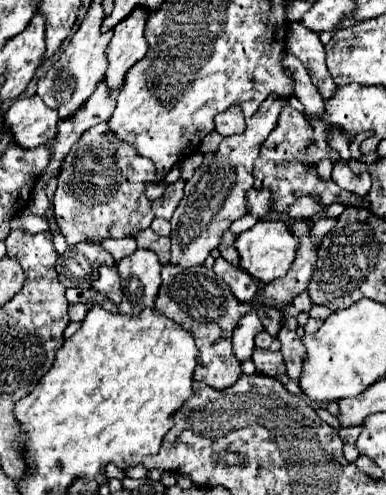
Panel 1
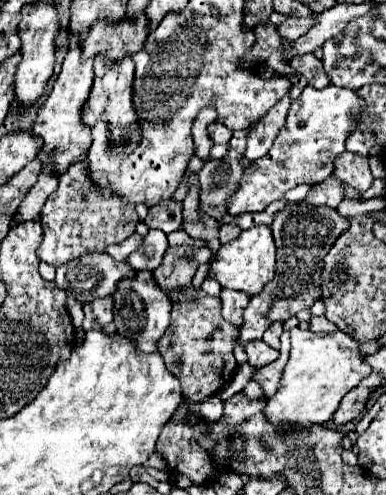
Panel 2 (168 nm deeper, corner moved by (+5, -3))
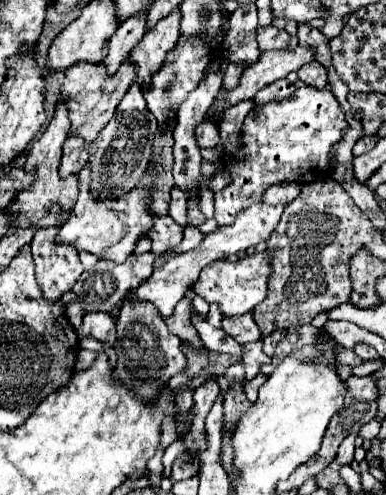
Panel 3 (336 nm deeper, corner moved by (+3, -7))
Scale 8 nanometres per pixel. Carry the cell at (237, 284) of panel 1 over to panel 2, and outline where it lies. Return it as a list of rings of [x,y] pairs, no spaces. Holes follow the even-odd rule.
[[[222,291],[220,301],[222,301],[222,317],[232,325],[242,327],[242,313],[244,313],[250,297],[242,295],[240,291]]]

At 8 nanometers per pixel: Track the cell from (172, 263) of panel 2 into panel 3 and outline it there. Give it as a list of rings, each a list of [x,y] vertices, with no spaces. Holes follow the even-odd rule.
[[[184,297],[176,305],[174,313],[168,319],[164,319],[164,323],[170,333],[178,335],[182,341],[188,341],[194,347],[200,347],[200,337],[198,337],[194,325],[190,323],[190,311],[192,311],[192,301],[188,297]]]

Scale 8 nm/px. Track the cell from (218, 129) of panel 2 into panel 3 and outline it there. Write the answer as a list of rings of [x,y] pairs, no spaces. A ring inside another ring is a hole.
[[[204,121],[196,127],[196,141],[200,147],[216,147],[218,145],[218,127],[210,121]]]

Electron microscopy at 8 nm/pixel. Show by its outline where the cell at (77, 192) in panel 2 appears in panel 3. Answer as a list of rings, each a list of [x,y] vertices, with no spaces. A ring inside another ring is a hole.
[[[46,227],[36,231],[30,247],[36,263],[36,281],[46,299],[60,299],[70,291],[82,273],[78,251],[68,243],[56,243],[60,227]]]

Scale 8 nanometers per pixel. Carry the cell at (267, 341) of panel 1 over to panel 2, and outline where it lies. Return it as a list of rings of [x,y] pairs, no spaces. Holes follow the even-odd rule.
[[[254,341],[246,345],[246,355],[248,355],[248,363],[256,369],[272,363],[278,359],[278,351],[268,347],[264,341]]]

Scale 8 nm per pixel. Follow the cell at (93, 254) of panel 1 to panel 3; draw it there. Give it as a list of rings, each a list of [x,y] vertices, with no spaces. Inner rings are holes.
[[[144,253],[140,257],[130,255],[126,263],[114,265],[110,271],[84,271],[72,287],[72,293],[76,293],[76,301],[66,305],[66,317],[74,325],[74,329],[80,329],[82,315],[88,311],[112,311],[112,307],[116,307],[116,303],[120,303],[120,299],[128,295],[128,291],[132,291],[132,287],[138,287],[140,283],[144,283],[144,279],[148,279],[148,275],[152,275],[152,261],[154,253]]]

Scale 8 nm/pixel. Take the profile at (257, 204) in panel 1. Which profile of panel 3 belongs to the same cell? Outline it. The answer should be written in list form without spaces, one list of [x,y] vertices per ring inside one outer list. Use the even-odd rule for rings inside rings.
[[[308,85],[296,89],[294,95],[290,95],[288,99],[278,103],[268,103],[260,107],[254,115],[248,115],[242,127],[242,137],[244,137],[242,149],[230,157],[224,157],[224,165],[232,175],[232,183],[214,195],[214,203],[216,203],[214,217],[218,225],[232,225],[240,211],[248,209],[254,203],[264,201],[264,193],[270,185],[284,183],[284,181],[290,181],[290,183],[294,181],[304,185],[304,183],[314,183],[316,179],[326,179],[332,169],[330,167],[332,147],[344,139],[348,129],[350,125],[346,121],[346,113],[342,111],[334,93],[328,89],[314,89]]]

